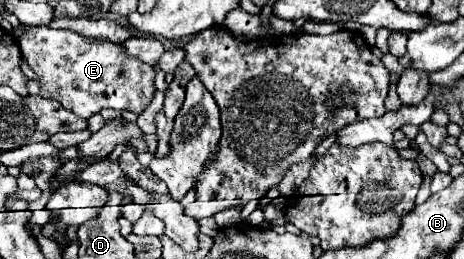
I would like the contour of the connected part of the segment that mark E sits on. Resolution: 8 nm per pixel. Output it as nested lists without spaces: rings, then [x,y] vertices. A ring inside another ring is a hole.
[[[32,27],[18,41],[30,69],[38,75],[40,97],[58,101],[76,117],[90,119],[102,109],[132,111],[140,115],[154,97],[154,69],[136,57],[128,57],[120,43],[96,43],[74,31]]]

